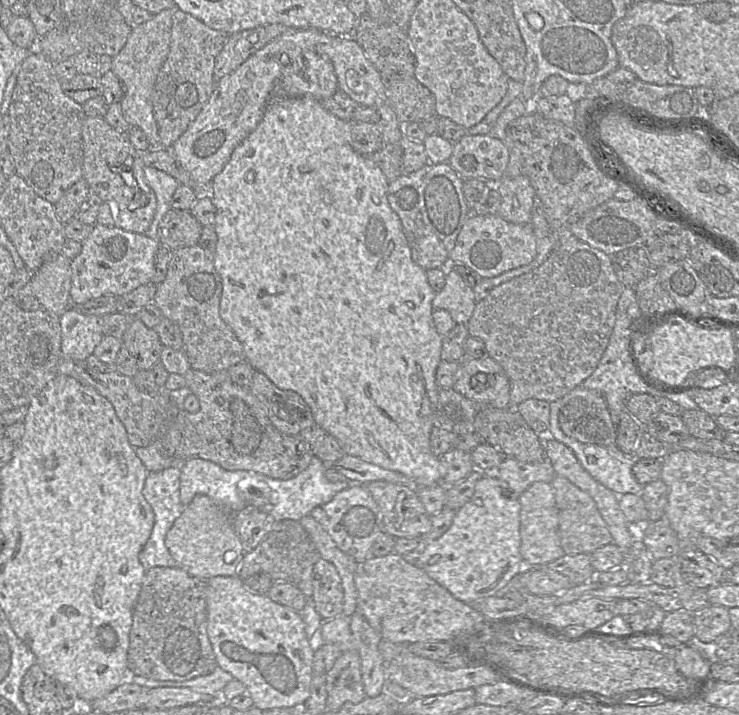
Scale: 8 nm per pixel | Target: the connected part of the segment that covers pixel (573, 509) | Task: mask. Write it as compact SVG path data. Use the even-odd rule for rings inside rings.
M561 476L551 482L558 512L559 537L565 555L591 554L613 542L612 536L592 497Z

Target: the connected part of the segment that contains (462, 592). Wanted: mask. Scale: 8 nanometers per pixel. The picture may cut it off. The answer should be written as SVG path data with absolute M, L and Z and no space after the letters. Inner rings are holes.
M484 473L477 481L470 500L456 511L450 528L438 539L423 542L421 559L423 570L430 578L448 590L454 598L466 604L496 596L509 581L525 568L520 554L520 502L503 495L503 490L512 494L505 482L501 482L493 473Z

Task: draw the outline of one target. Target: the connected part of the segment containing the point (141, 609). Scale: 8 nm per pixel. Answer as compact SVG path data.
M153 567L145 572L133 609L127 667L129 675L158 681L187 681L211 674L218 666L207 634L207 580L190 575L179 567Z

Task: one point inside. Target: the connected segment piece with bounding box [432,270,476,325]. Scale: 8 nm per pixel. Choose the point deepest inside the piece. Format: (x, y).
(456, 297)

